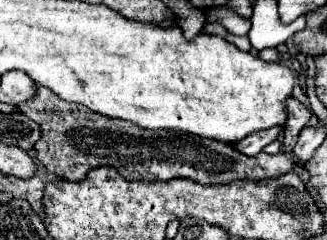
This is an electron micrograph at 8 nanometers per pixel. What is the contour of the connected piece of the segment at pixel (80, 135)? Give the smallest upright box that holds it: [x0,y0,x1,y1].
[17,86,299,184]

